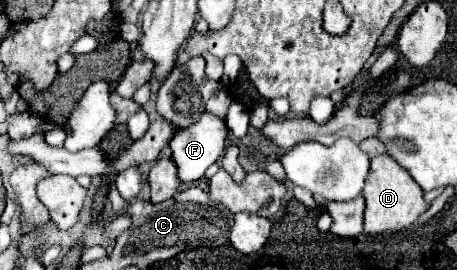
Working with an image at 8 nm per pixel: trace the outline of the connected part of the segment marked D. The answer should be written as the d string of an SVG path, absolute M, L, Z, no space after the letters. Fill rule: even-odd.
M378 155L370 161L370 173L366 177L366 185L362 191L366 199L366 213L364 213L364 231L384 233L384 231L400 231L410 227L430 205L424 201L422 187L412 179L412 175L398 165L390 155Z

